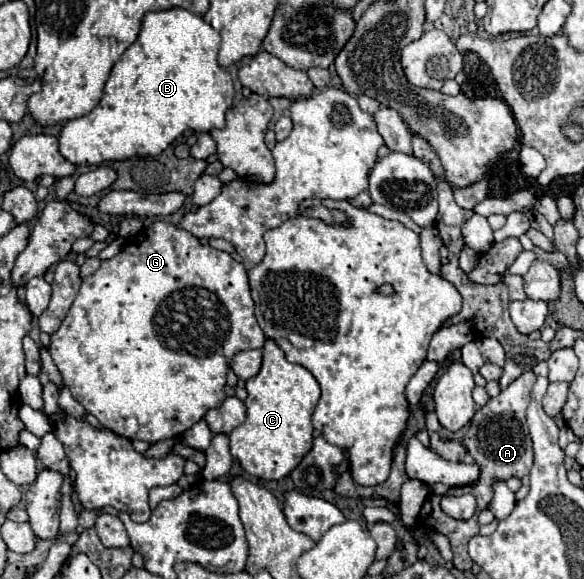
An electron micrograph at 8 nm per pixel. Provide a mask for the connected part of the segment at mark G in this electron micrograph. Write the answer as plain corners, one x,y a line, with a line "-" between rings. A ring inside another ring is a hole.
154,222
134,242
130,242
118,256
104,260
92,276
86,276
82,280
80,292
78,292
72,308
68,310
60,328
50,336
48,352
54,360
54,364
58,366
64,384
70,388
72,396
84,406
84,410
88,414
94,414
104,428
108,428
128,440
160,442
160,440
182,436
188,428
192,428
192,424
200,422
208,410
218,408
226,398
224,386
226,386
226,374
230,370
232,358
242,350
262,348
264,340
266,340
266,336
254,318
254,302
250,296
248,274
246,274
244,266
240,262
236,262
228,252
202,244
190,232
180,230
170,222

